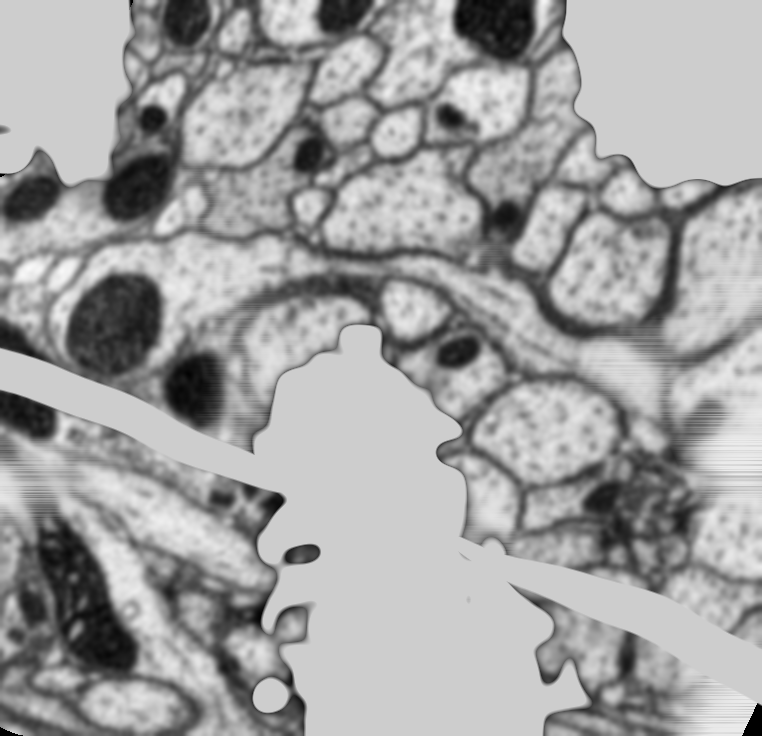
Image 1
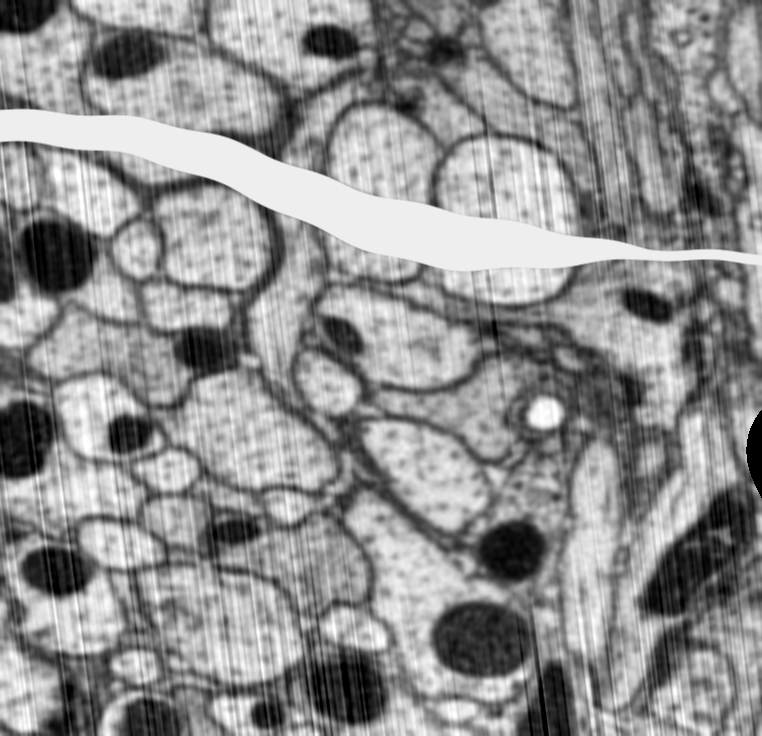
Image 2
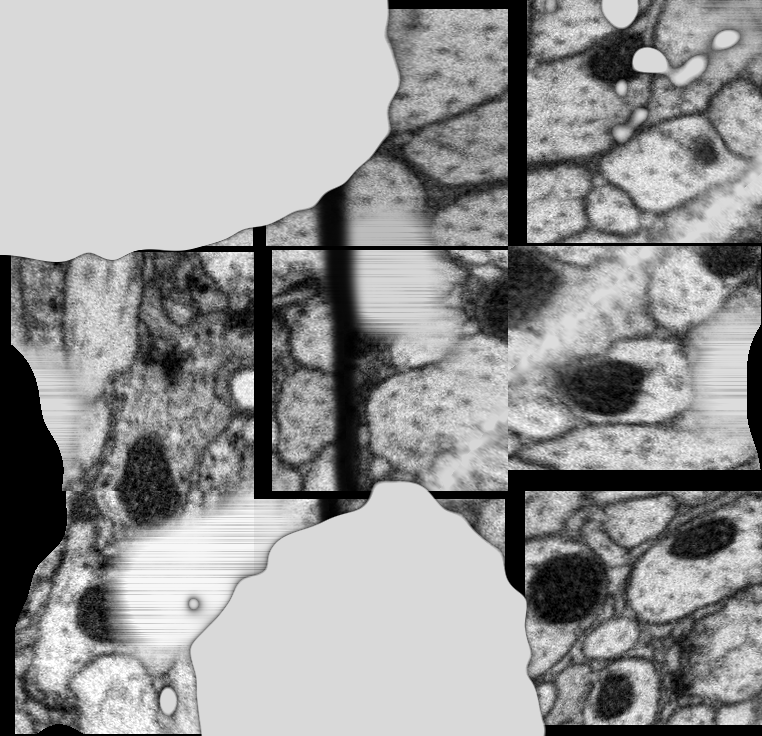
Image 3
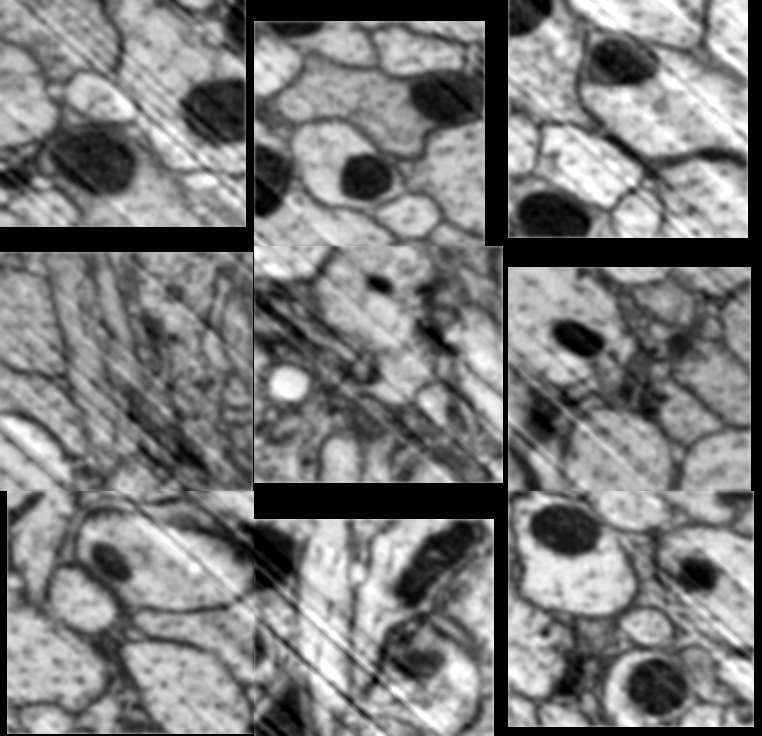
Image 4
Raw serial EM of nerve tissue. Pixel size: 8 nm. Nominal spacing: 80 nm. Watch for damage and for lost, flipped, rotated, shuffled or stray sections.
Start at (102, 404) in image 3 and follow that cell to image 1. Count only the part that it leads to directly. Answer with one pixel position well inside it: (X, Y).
(62, 680)

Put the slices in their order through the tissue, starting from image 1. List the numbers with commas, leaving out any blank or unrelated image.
1, 2, 4, 3

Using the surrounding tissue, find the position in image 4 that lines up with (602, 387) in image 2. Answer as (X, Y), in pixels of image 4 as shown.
(346, 363)

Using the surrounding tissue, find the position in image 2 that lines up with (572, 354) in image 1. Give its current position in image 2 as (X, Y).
(292, 232)

